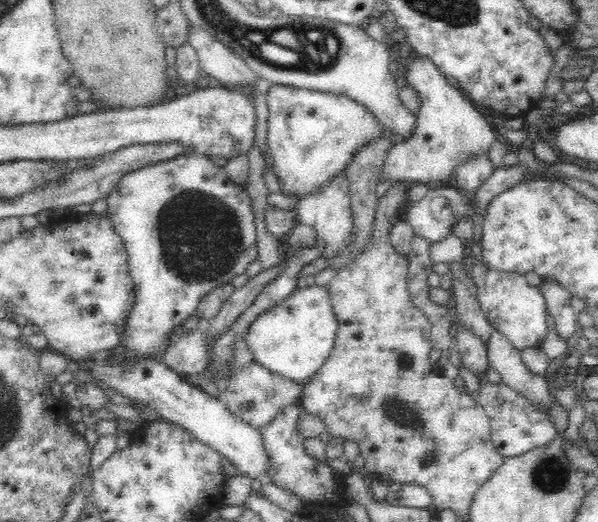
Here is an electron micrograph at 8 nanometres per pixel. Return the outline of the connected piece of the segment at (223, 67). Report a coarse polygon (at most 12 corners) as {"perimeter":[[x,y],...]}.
{"perimeter":[[190,26],[189,43],[204,75],[229,89],[258,77],[204,29]]}

